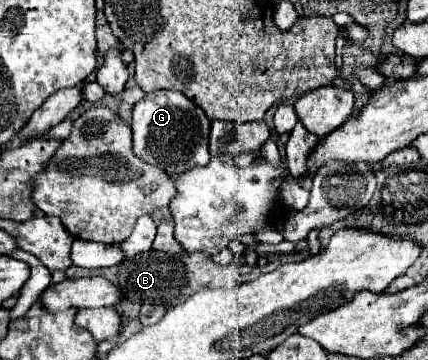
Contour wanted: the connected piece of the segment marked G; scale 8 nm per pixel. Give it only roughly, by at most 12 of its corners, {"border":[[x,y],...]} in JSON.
{"border":[[177,90],[133,106],[133,152],[171,176],[207,164],[209,118]]}

